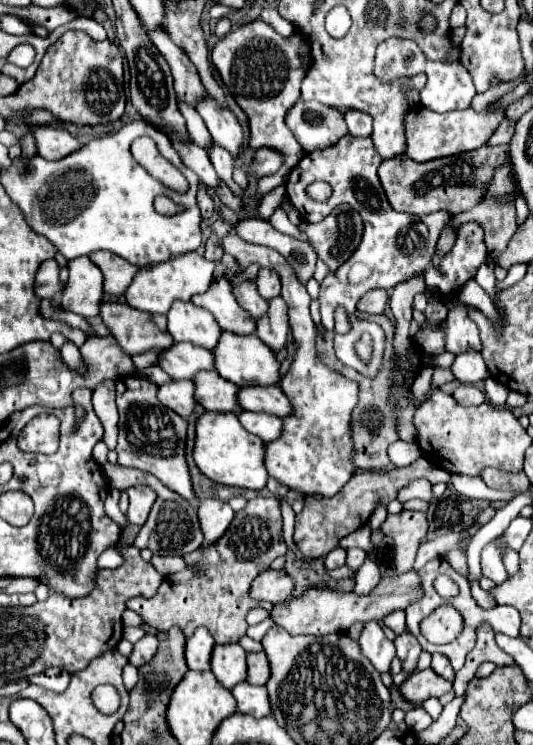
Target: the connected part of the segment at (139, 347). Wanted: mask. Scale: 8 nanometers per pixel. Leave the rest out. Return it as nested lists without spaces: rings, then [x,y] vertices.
[[[104,302],[100,316],[128,354],[142,354],[148,350],[160,352],[174,344],[166,330],[166,316],[162,314],[140,312],[128,304]]]

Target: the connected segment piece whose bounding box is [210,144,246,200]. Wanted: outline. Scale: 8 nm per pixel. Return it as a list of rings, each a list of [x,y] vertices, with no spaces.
[[[214,144],[214,150],[210,152],[210,160],[212,160],[212,164],[214,164],[214,168],[216,168],[216,172],[218,172],[218,176],[220,176],[220,180],[232,190],[232,194],[236,196],[236,198],[244,198],[244,188],[242,186],[238,186],[234,180],[232,180],[232,170],[234,170],[234,160],[230,158],[230,154],[226,154],[226,150],[222,150],[220,146],[216,146]]]

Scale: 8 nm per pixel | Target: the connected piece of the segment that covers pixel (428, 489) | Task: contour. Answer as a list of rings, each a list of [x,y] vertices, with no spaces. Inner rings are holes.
[[[420,478],[420,480],[410,482],[406,488],[402,488],[402,490],[398,492],[398,500],[400,500],[400,502],[408,502],[408,500],[412,500],[412,498],[420,498],[420,500],[430,502],[430,500],[432,500],[432,484],[426,482],[424,478]]]

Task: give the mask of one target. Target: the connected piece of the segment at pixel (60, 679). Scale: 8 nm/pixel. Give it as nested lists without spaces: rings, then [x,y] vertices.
[[[48,668],[46,672],[38,674],[38,676],[30,676],[30,678],[24,678],[28,680],[30,684],[40,684],[44,688],[50,688],[54,692],[62,692],[68,688],[70,684],[70,674],[64,672],[62,668]]]

